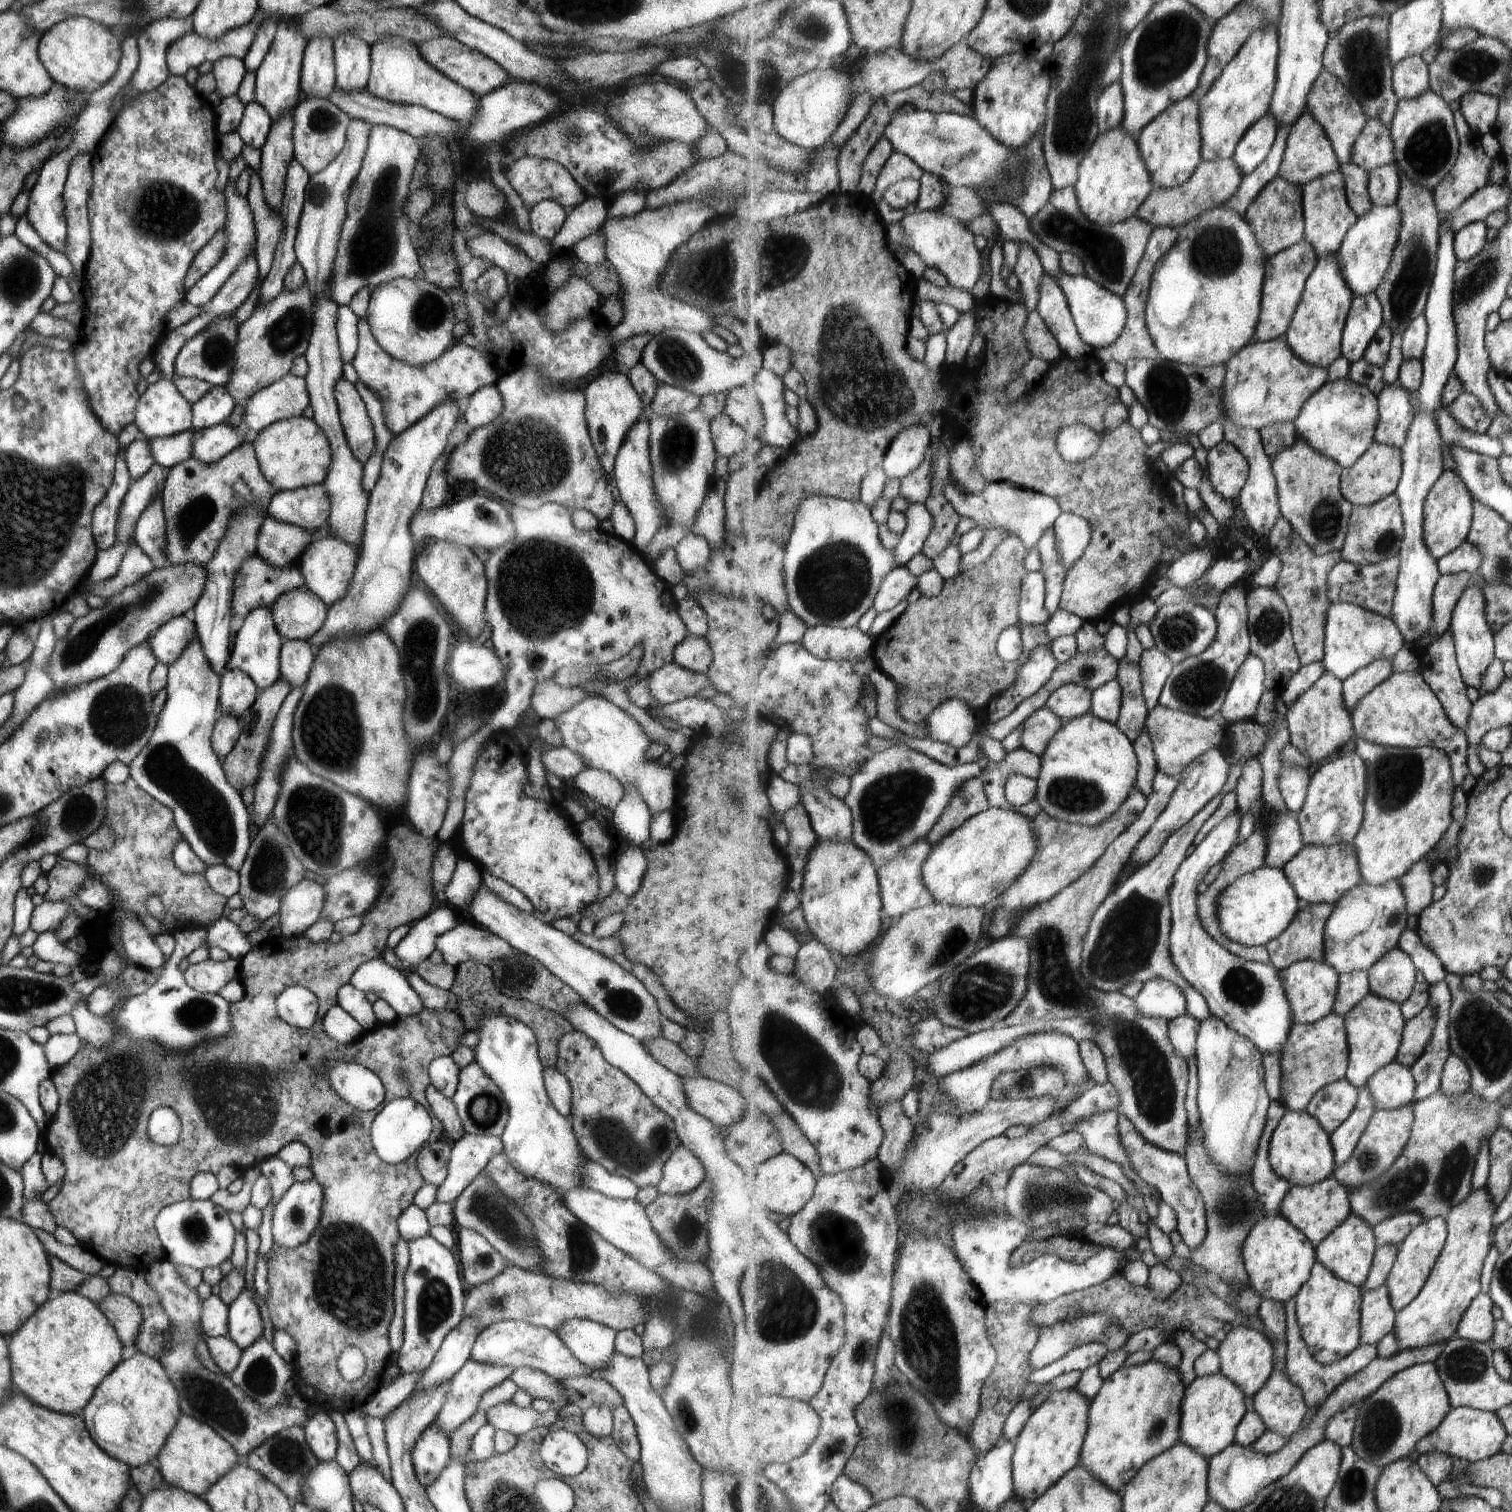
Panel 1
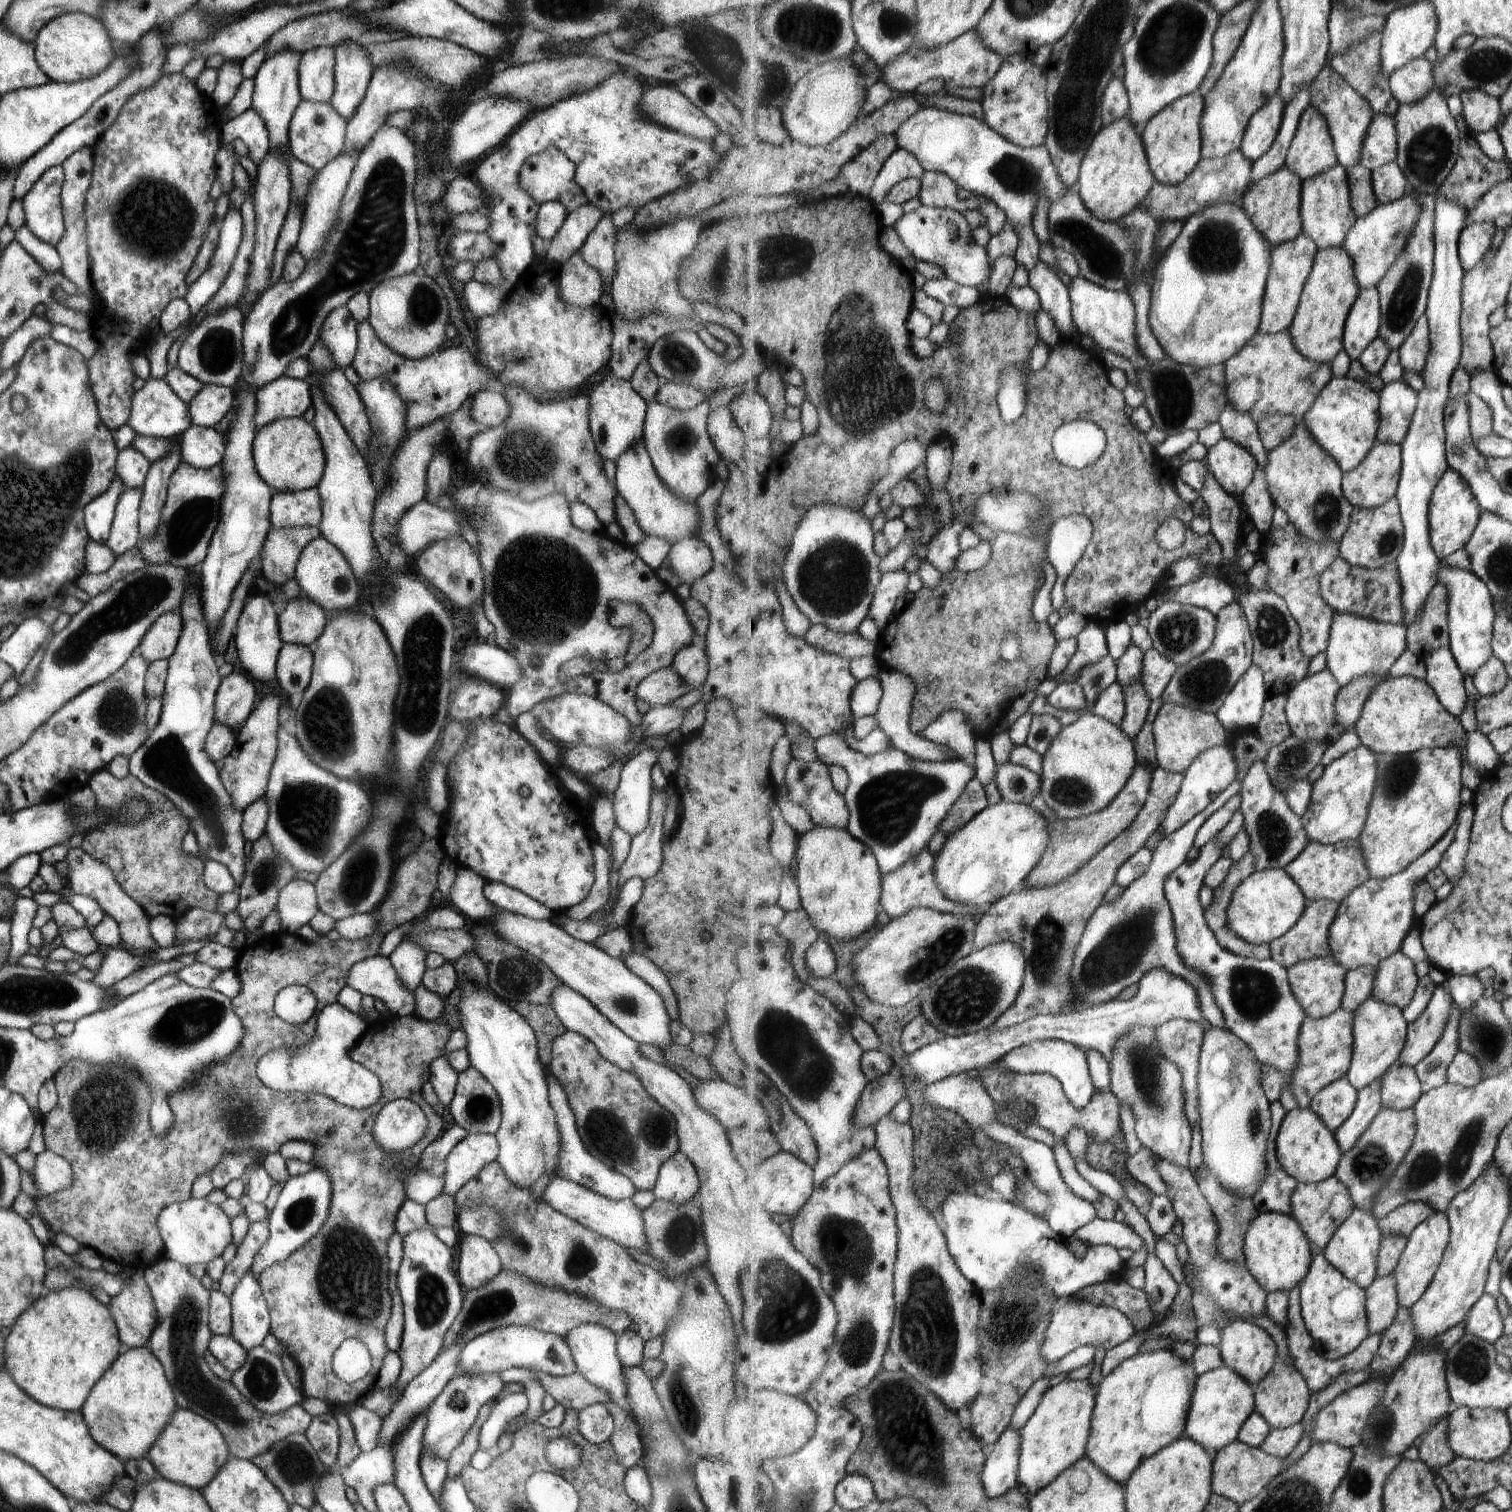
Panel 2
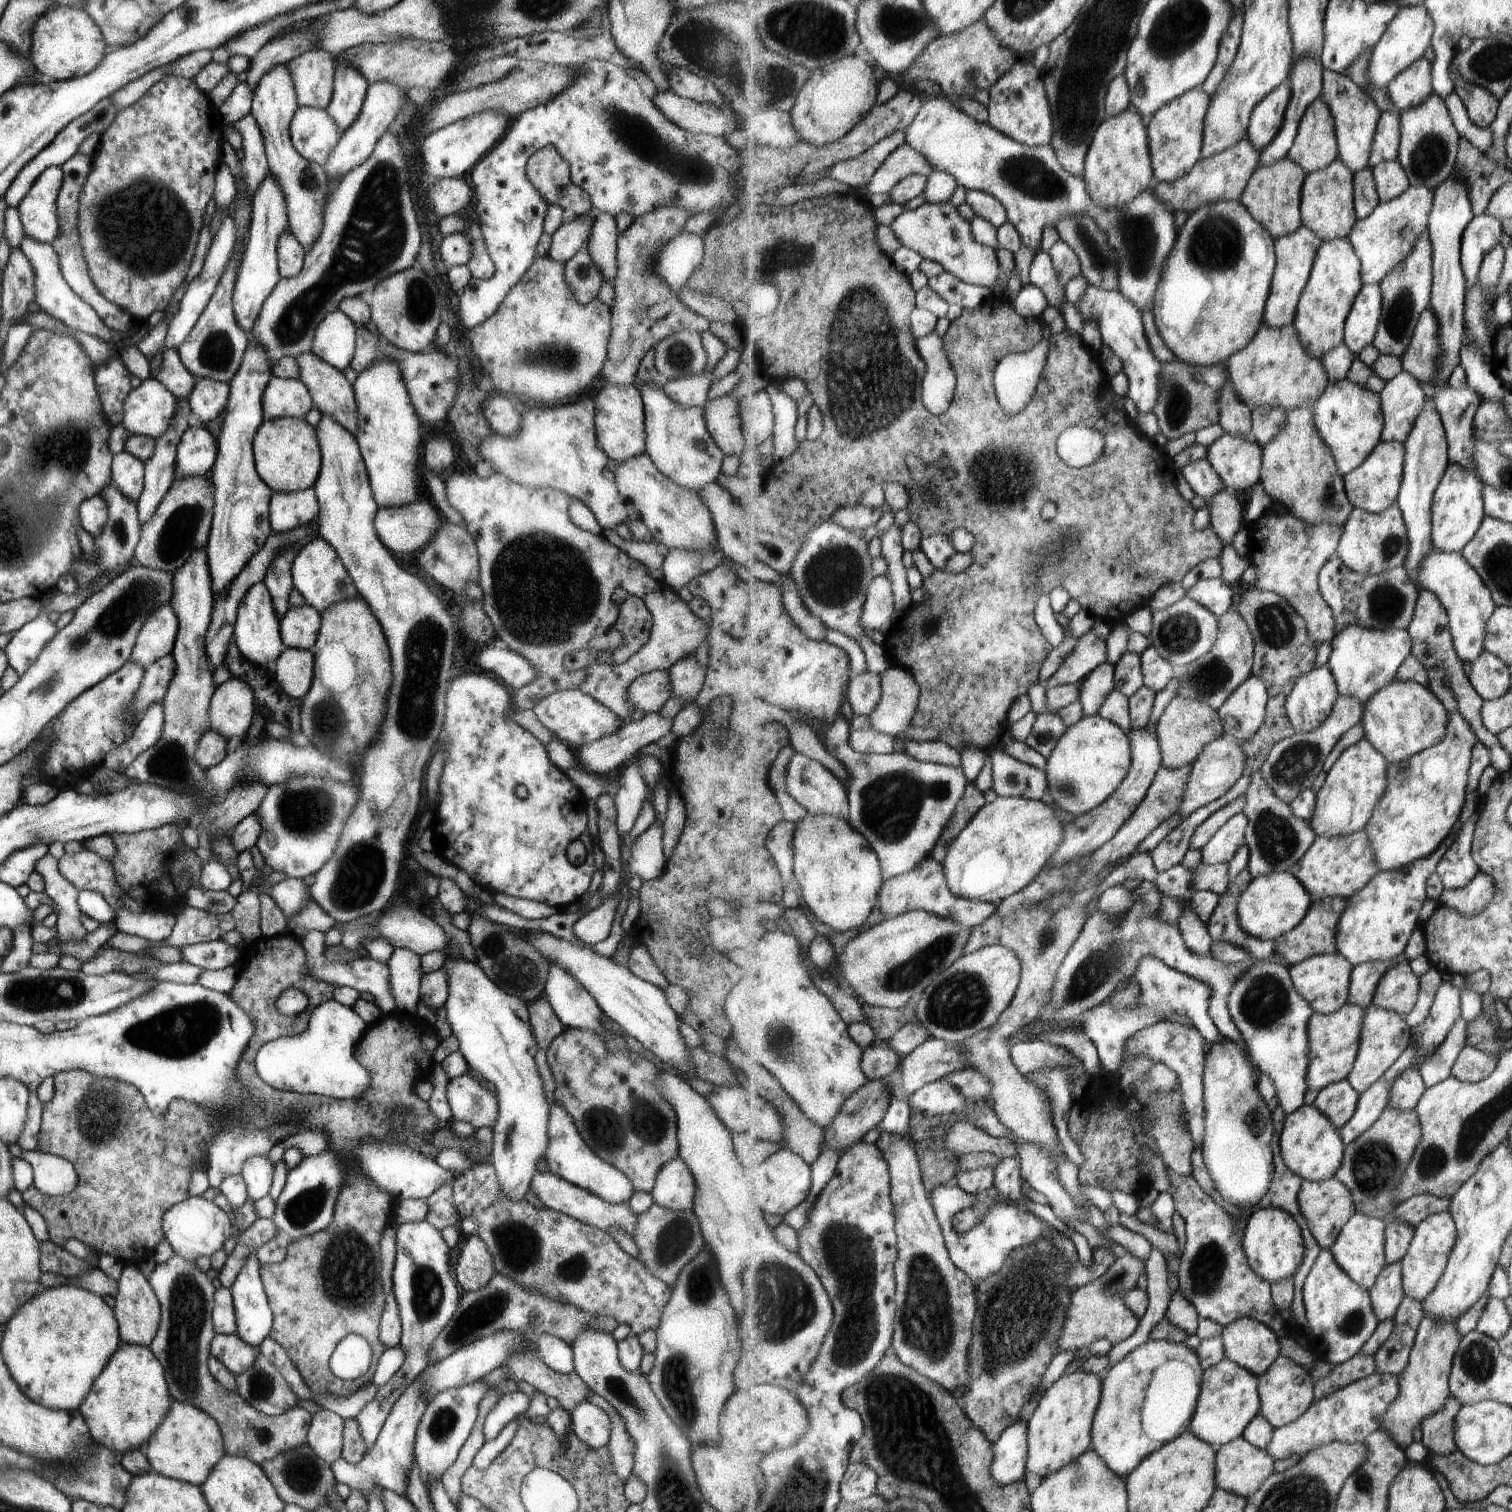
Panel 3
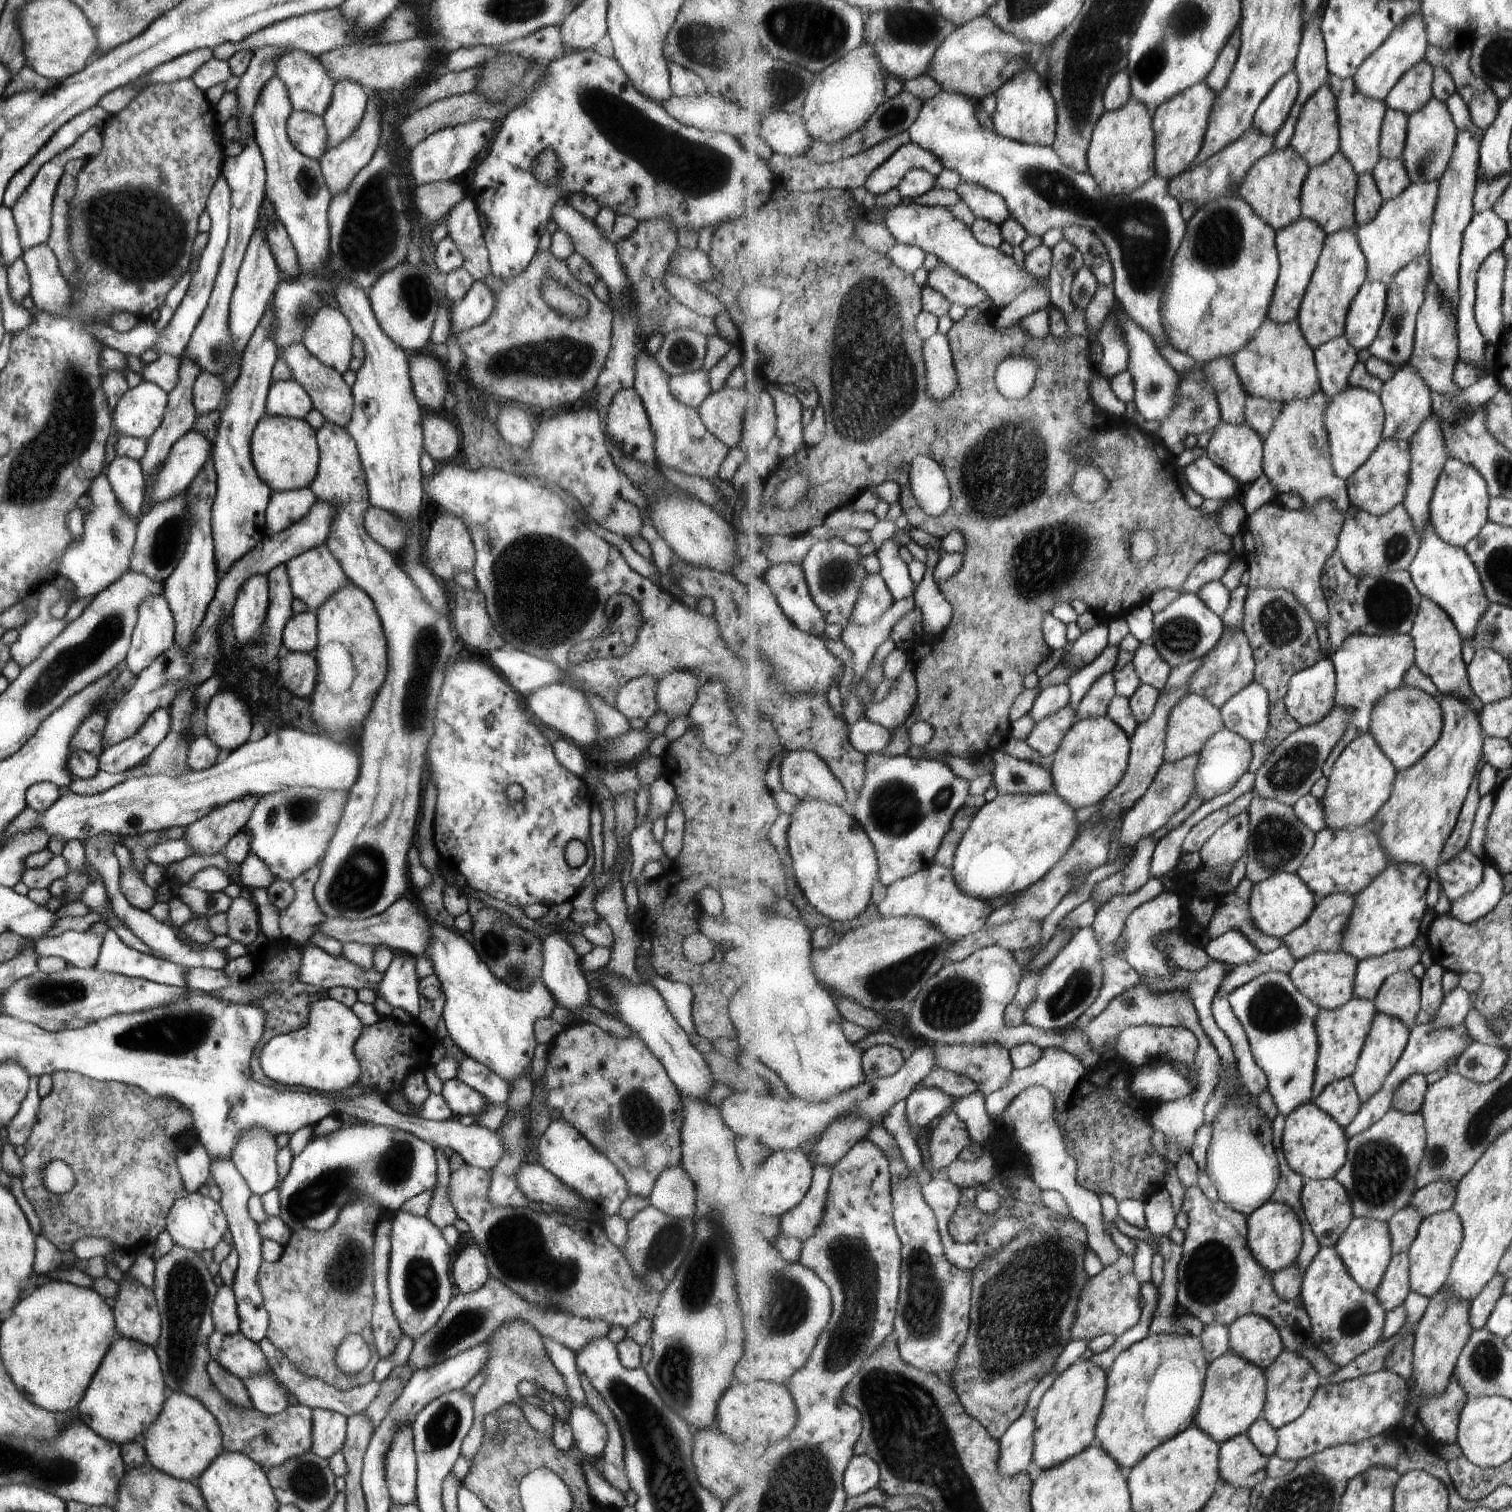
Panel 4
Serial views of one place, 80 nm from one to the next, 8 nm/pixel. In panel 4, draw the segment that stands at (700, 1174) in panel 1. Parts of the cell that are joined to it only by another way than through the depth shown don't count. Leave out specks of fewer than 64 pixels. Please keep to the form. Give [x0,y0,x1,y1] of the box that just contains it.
[648,1163,695,1218]

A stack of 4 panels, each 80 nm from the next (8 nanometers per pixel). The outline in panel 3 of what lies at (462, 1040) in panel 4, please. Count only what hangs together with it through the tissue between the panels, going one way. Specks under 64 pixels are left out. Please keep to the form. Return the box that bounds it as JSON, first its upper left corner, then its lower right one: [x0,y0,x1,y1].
[441,946,549,1201]

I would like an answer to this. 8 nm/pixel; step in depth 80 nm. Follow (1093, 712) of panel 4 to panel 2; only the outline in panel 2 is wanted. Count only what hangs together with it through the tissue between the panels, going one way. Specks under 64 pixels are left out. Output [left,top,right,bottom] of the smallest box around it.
[1079,654,1118,705]

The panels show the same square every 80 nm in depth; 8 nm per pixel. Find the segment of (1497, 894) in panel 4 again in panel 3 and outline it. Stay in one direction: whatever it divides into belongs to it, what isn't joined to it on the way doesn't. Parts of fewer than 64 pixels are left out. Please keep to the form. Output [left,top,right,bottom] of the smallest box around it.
[1438,873,1494,916]

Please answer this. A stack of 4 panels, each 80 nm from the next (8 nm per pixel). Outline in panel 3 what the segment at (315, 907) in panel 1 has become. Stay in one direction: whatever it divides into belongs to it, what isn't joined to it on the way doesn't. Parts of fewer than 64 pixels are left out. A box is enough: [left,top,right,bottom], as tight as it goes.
[268,879,310,920]

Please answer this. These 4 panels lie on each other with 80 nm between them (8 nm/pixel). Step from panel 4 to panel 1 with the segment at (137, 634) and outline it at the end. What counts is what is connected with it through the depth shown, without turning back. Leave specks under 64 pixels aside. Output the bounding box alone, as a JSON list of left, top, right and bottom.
[145,615,193,667]

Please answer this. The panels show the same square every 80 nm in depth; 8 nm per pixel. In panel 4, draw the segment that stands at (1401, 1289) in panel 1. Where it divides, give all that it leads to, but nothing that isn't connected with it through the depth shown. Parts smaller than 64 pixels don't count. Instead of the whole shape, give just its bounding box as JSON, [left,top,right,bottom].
[1408,1209,1464,1299]

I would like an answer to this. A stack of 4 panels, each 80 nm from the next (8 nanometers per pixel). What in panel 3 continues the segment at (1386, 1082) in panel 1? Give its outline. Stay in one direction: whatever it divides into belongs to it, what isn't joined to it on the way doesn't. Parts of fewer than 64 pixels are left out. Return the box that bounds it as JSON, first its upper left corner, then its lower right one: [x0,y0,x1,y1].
[1388,1067,1428,1110]

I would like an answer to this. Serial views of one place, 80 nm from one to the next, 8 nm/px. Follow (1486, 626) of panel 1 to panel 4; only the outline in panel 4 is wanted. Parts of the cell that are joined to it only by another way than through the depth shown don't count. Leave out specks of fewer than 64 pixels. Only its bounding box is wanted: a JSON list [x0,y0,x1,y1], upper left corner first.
[1409,519,1493,642]

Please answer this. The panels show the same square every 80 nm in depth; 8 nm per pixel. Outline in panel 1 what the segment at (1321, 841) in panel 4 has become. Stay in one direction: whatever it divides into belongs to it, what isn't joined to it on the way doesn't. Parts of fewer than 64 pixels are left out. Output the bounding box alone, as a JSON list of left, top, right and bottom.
[1283,843,1362,905]

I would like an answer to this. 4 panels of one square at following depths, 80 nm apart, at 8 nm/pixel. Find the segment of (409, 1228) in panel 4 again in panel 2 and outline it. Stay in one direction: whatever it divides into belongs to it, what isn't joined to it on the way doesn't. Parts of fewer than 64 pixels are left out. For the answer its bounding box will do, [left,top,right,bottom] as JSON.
[345,1227,464,1452]

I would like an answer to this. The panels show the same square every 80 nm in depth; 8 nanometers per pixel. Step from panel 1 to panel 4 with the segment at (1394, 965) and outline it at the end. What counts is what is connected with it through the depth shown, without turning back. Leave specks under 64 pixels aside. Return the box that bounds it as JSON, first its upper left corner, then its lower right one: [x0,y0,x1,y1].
[1374,971,1422,1028]

